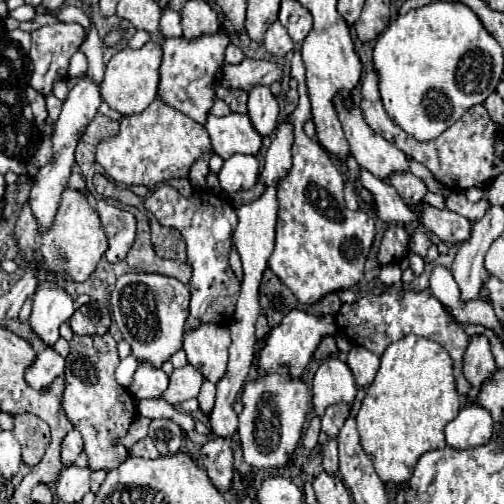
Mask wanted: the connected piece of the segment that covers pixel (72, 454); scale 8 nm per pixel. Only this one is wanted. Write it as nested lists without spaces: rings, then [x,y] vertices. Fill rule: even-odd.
[[[70,430],[70,432],[66,434],[66,438],[62,440],[62,464],[64,464],[64,466],[74,464],[74,460],[76,460],[78,454],[82,452],[82,446],[84,446],[84,442],[82,442],[80,432],[78,432],[78,430]]]

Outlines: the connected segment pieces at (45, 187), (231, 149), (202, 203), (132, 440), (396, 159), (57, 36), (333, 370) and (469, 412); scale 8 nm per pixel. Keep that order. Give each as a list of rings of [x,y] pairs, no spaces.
[[[84,78],[82,82],[78,82],[68,98],[64,100],[64,108],[62,108],[62,114],[58,116],[56,120],[56,130],[54,130],[54,136],[52,136],[52,144],[54,144],[54,154],[52,154],[52,160],[50,164],[42,166],[38,170],[38,174],[32,178],[32,190],[30,190],[30,208],[32,208],[32,216],[36,218],[38,222],[38,230],[44,234],[50,230],[50,224],[54,222],[54,216],[58,212],[58,204],[60,204],[60,198],[62,198],[62,192],[68,188],[68,178],[72,174],[72,166],[74,166],[74,152],[76,152],[76,144],[82,136],[82,132],[86,130],[86,126],[90,124],[90,120],[94,118],[98,106],[102,104],[102,98],[100,98],[100,86],[96,86],[94,82],[90,82],[88,78]]]
[[[208,114],[204,128],[210,134],[212,150],[224,160],[238,152],[256,154],[262,146],[262,136],[252,128],[252,122],[246,114],[228,114],[220,118]]]
[[[168,184],[158,186],[148,198],[144,198],[144,208],[156,216],[156,220],[162,226],[176,228],[188,246],[188,264],[192,266],[192,278],[190,278],[190,316],[188,316],[188,328],[198,328],[202,324],[224,324],[228,326],[238,292],[240,292],[240,280],[230,270],[228,264],[228,252],[232,246],[232,232],[236,224],[236,210],[230,206],[228,200],[210,194],[200,192],[192,198],[184,198],[178,190],[174,190]]]
[[[137,415],[131,423],[126,436],[121,438],[119,442],[130,450],[138,440],[147,436],[150,423],[149,418]]]
[[[340,94],[334,96],[334,106],[336,106],[336,112],[338,112],[338,118],[342,122],[342,128],[344,128],[344,134],[346,134],[346,140],[350,144],[350,152],[352,156],[356,158],[356,162],[360,166],[364,166],[366,170],[370,170],[376,178],[380,180],[388,180],[388,176],[392,172],[406,172],[408,170],[408,160],[404,156],[404,152],[400,148],[396,148],[394,144],[390,144],[382,134],[376,134],[366,122],[364,122],[364,116],[362,116],[362,108],[358,104],[356,98],[352,98],[352,106],[346,106],[344,104],[344,98]]]
[[[58,22],[54,26],[42,26],[32,32],[32,48],[30,48],[30,80],[28,84],[40,92],[42,96],[52,94],[52,86],[56,80],[64,80],[68,76],[68,62],[72,54],[80,48],[84,40],[84,28],[80,24],[64,24]]]
[[[326,358],[312,380],[312,406],[314,414],[322,416],[332,404],[354,402],[356,384],[346,362],[338,358]]]
[[[464,406],[460,414],[446,426],[446,444],[454,450],[470,450],[482,446],[492,436],[492,418],[482,406]]]

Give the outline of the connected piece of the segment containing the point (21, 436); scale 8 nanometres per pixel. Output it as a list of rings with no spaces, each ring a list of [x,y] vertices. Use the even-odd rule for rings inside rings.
[[[18,414],[14,416],[14,436],[22,446],[22,460],[36,466],[50,444],[48,424],[34,414]]]

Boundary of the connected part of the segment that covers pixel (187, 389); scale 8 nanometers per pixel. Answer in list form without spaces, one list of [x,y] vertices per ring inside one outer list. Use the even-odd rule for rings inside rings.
[[[186,364],[184,368],[174,368],[174,372],[170,374],[170,384],[162,394],[162,398],[168,404],[178,406],[188,398],[196,398],[202,382],[204,382],[204,376],[190,364]]]

